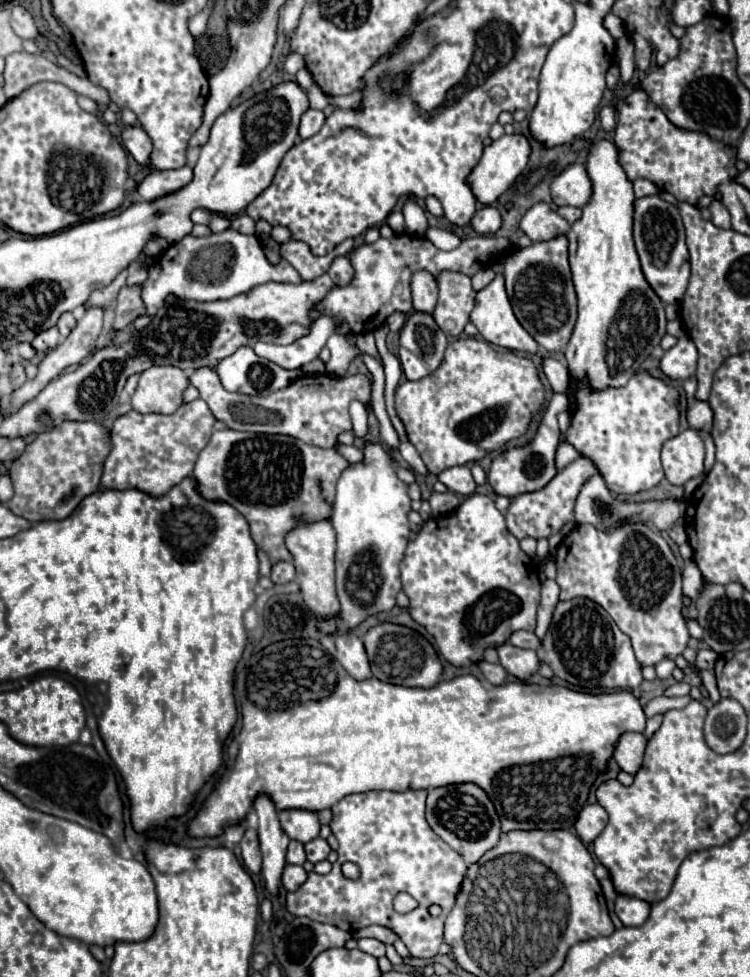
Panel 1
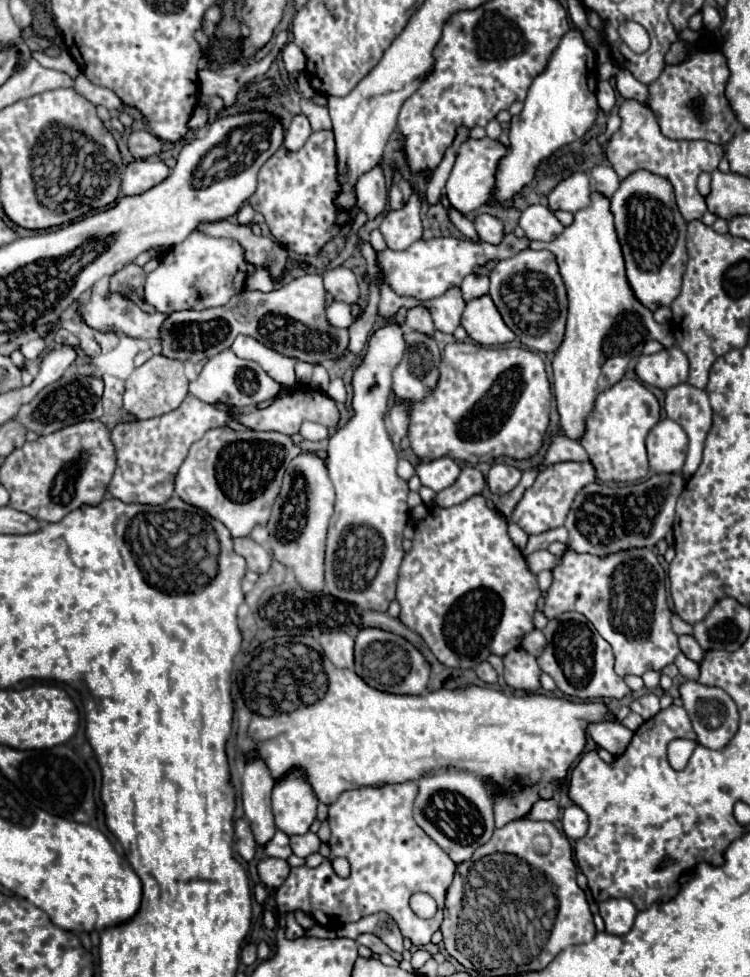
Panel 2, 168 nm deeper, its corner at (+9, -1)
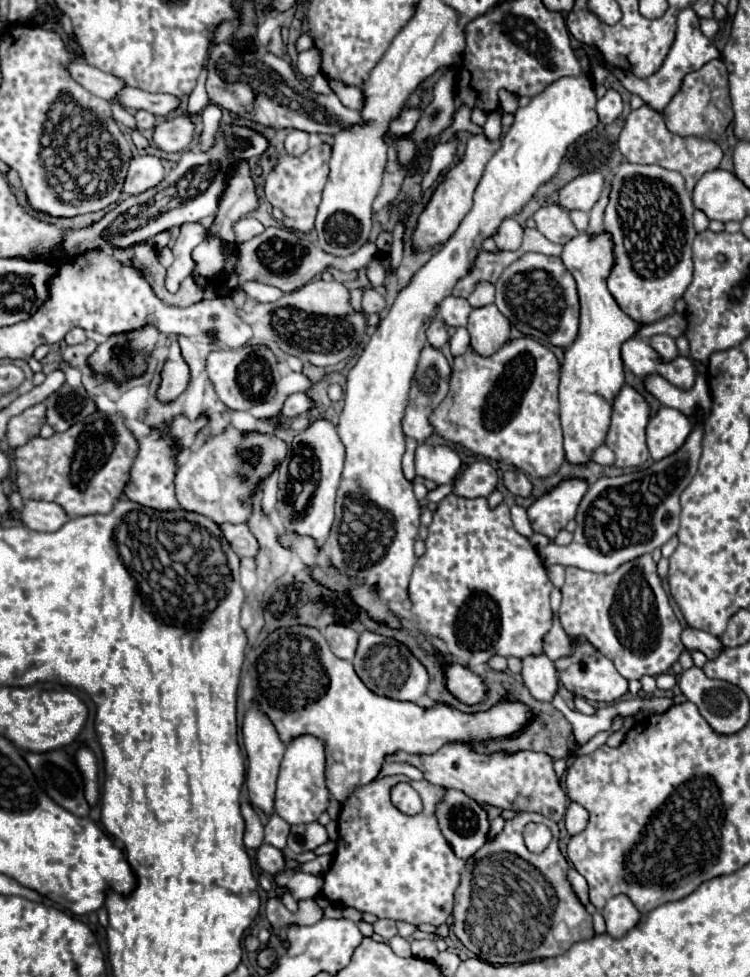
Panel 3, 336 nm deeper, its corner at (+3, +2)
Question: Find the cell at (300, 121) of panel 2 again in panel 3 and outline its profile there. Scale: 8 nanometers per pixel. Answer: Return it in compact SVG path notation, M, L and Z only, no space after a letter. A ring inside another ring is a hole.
M291 129L287 139L285 139L285 151L289 155L303 155L309 147L309 133L299 131L299 129Z

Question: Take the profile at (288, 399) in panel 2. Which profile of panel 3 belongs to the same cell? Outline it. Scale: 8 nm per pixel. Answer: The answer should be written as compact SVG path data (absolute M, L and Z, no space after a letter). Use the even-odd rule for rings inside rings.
M297 393L297 395L289 395L289 399L285 401L285 405L281 409L281 415L287 417L287 419L295 419L295 417L299 417L301 413L305 413L305 411L309 411L313 407L315 407L315 403L313 403L313 399L309 395Z

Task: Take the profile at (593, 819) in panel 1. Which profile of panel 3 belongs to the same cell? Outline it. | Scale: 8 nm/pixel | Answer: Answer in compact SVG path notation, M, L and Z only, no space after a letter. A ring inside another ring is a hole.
M571 803L567 807L567 813L565 813L565 825L567 825L567 831L569 835L577 835L581 833L589 823L589 813L585 807L581 807L579 803Z

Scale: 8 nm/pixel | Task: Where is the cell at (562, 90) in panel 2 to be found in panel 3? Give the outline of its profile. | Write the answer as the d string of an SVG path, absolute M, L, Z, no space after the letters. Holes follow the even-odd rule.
M583 47L575 49L575 55L581 63L581 75L561 77L549 83L527 107L517 109L511 129L501 139L501 149L485 167L473 197L473 209L465 215L445 247L435 253L413 275L409 287L397 295L393 307L381 319L359 361L347 375L345 407L337 423L337 433L347 455L341 487L337 491L335 521L325 551L331 557L331 567L355 585L373 587L387 603L407 599L409 577L417 561L413 543L421 525L421 509L413 495L413 483L405 479L401 469L401 457L405 453L401 415L409 395L409 383L417 369L419 351L427 343L425 329L433 315L437 315L437 303L451 295L461 275L467 275L481 249L481 239L491 237L505 217L519 213L539 185L547 183L557 173L567 147L599 123L589 57Z

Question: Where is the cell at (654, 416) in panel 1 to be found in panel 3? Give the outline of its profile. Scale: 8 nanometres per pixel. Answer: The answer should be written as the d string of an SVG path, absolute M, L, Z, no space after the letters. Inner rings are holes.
M623 385L623 389L617 393L617 397L613 401L613 419L611 419L609 433L605 437L605 445L609 449L613 449L613 453L615 453L613 467L617 467L617 469L641 467L649 459L649 449L645 443L645 427L649 423L649 417L651 417L651 407L645 401L645 397L631 385Z

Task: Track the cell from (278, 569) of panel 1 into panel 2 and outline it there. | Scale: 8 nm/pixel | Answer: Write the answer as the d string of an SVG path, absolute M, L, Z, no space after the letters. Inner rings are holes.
M249 536L247 538L235 538L233 540L233 548L235 548L237 554L241 554L245 558L249 570L253 570L257 574L263 574L263 572L269 570L271 556L269 556L267 548L261 546L261 544L257 544Z

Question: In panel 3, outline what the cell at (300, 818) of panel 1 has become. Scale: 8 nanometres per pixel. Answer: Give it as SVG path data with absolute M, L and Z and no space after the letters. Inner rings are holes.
M301 735L287 745L277 779L275 813L289 825L313 823L329 805L329 789L325 787L325 747L313 735Z

